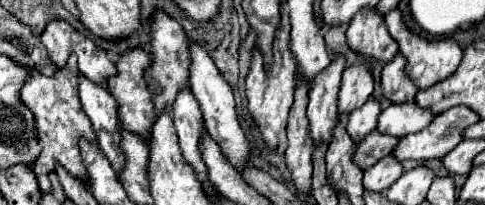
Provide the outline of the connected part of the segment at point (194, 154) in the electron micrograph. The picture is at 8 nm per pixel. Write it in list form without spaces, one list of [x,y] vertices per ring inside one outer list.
[[[182,88],[178,92],[178,96],[172,104],[172,114],[174,114],[174,126],[178,132],[178,140],[180,140],[184,158],[188,160],[188,164],[194,168],[194,172],[198,174],[198,178],[202,182],[208,180],[208,172],[206,172],[206,166],[204,166],[200,150],[198,150],[198,138],[204,128],[204,118],[202,118],[202,112],[200,112],[198,102],[192,96],[190,88]]]

